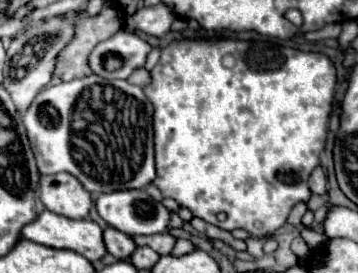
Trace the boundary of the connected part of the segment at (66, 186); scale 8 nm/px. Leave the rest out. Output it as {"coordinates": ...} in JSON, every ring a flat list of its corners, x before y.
{"coordinates":[[70,173,42,175,40,191,40,201,46,209,70,219,86,219,92,207,92,193,88,193]]}

